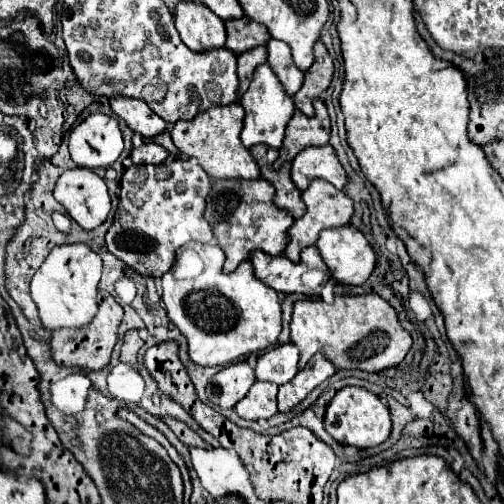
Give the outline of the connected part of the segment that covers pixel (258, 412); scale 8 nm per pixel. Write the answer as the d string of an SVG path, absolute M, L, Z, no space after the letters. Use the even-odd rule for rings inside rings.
M256 381L246 393L246 397L234 409L242 419L254 419L254 421L270 419L274 413L278 413L276 393L278 387L274 383Z

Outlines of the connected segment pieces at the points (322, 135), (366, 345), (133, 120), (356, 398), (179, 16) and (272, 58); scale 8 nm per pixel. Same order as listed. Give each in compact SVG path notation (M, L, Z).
M314 99L316 115L310 119L300 111L294 111L294 117L288 121L284 145L280 147L278 165L292 161L302 149L306 147L318 147L328 145L330 139L330 123L328 123L328 111L322 99Z
M336 295L332 303L320 299L296 301L290 319L290 341L300 349L298 369L316 353L328 357L336 369L360 369L378 373L404 361L412 337L398 323L394 307L378 295Z
M114 97L114 99L110 99L110 107L120 119L126 121L126 125L132 131L142 133L142 137L146 137L146 139L154 139L156 135L164 133L168 127L168 123L164 119L160 119L154 111L150 111L138 99Z
M344 387L334 395L330 405L326 407L324 429L338 443L346 443L346 445L352 445L358 449L368 449L368 447L376 447L388 439L392 421L390 421L388 407L378 399L378 395L374 395L366 389L360 389L360 387Z
M184 1L174 11L182 41L196 53L222 49L226 45L224 21L196 1Z
M270 39L266 47L268 47L268 65L272 67L272 71L280 79L286 95L292 97L302 87L304 73L294 65L290 47L286 43Z

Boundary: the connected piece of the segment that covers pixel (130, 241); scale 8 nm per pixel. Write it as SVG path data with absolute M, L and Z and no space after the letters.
M176 159L162 165L132 165L130 169L126 169L120 181L120 205L114 215L114 225L106 235L106 249L136 273L144 277L162 277L166 269L170 269L170 261L174 261L176 249L190 241L210 243L214 239L210 225L202 217L210 185L212 179L194 159Z

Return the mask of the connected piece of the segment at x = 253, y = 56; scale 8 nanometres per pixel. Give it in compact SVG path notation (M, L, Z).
M264 45L238 55L238 79L240 79L238 97L242 97L246 93L246 89L250 85L250 79L252 79L252 71L264 61L266 61L266 47Z

